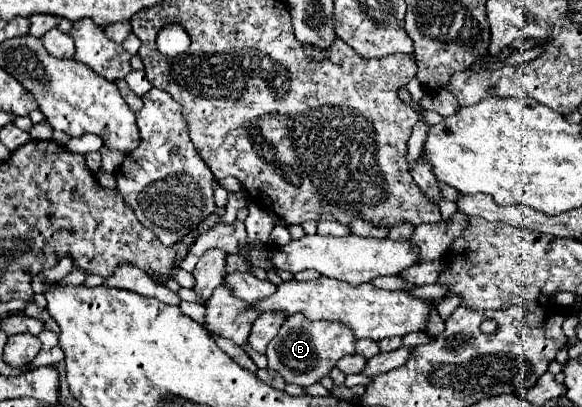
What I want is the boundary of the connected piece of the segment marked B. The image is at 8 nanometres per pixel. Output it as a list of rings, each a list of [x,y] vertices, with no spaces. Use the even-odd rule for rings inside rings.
[[[301,315],[287,317],[279,333],[267,345],[269,369],[279,371],[285,383],[307,387],[329,375],[329,369],[333,369],[341,357],[353,355],[355,341],[353,331],[347,325],[339,325],[339,321],[305,321]]]

